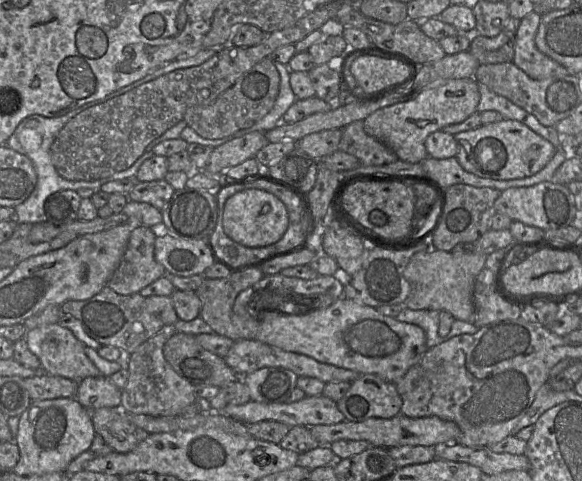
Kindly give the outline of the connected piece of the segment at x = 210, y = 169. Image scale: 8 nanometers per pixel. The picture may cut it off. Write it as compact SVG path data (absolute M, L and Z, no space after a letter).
M253 132L245 136L240 136L238 138L232 139L220 146L214 147L209 158L209 162L205 170L195 170L195 171L205 171L210 176L225 177L225 172L231 167L237 166L247 159L255 158L256 154L264 146L266 146L269 141L266 138L265 132Z

